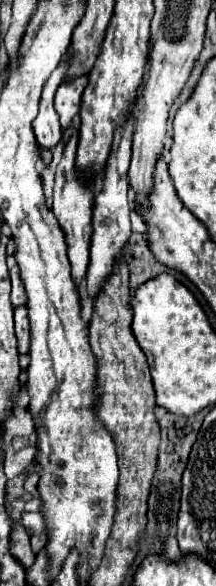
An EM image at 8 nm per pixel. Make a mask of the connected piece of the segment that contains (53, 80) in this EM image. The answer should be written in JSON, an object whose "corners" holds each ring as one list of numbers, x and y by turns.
{"corners":[[71,51,63,57,63,61,55,69,55,73,45,81,45,87,43,87,43,95,41,95,41,103,39,103,39,113,37,113,35,121,33,121,33,131,35,131,35,137,37,137,37,145,41,149,53,149,53,145,57,145,57,141,61,141,61,137,63,137,61,135,59,117,57,117,55,107,53,107,53,95,55,95,57,87,63,81,69,57,71,57]]}

